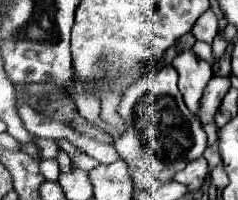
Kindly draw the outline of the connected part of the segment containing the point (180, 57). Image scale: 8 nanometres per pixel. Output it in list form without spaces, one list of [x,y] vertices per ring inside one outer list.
[[[184,49],[174,57],[172,67],[180,75],[178,89],[186,101],[188,109],[192,113],[198,113],[198,107],[200,107],[198,101],[202,97],[206,83],[212,77],[212,65],[208,61],[200,59],[192,49]]]

